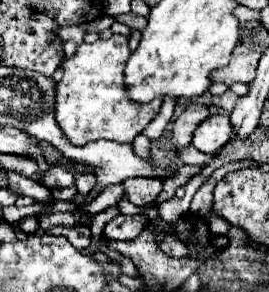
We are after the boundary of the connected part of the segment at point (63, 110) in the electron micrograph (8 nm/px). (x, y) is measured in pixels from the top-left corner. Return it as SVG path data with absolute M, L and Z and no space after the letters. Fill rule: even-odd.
M113 34L109 40L81 44L73 58L63 60L63 78L55 88L55 120L73 146L85 146L103 138L131 144L159 112L161 100L137 104L125 94L123 70L131 54L127 44L129 40L125 36Z

